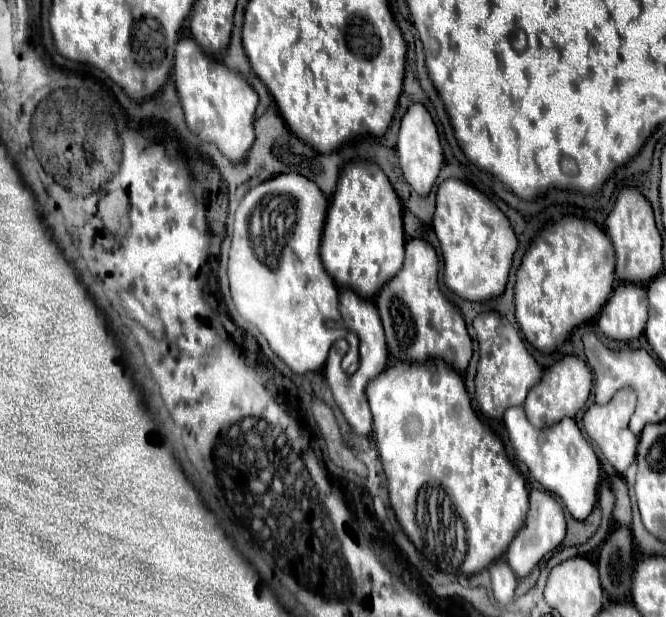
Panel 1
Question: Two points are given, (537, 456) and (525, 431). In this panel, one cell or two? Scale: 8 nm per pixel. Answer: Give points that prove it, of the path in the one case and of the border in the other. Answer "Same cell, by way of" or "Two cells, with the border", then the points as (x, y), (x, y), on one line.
Same cell, by way of (530, 433)

